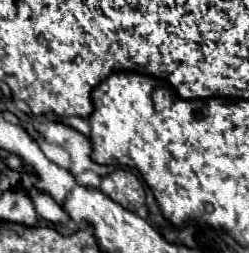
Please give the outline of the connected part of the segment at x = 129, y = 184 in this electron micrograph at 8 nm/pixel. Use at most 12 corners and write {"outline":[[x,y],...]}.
{"outline":[[115,170],[99,190],[135,212],[145,206],[141,180],[129,170]]}

